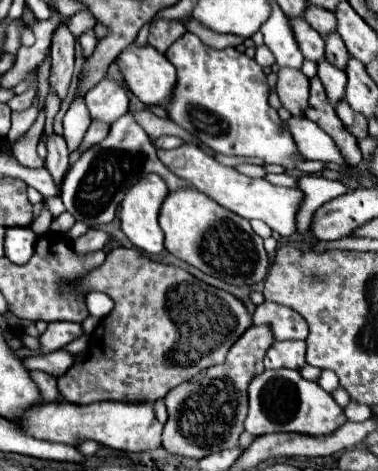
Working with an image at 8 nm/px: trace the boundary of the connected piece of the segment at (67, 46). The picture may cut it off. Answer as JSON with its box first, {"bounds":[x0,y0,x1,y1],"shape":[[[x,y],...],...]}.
{"bounds":[50,27,74,99],"shape":[[[58,27],[52,39],[52,73],[50,85],[56,89],[58,97],[64,99],[68,93],[68,85],[74,73],[74,35],[68,27]]]}

